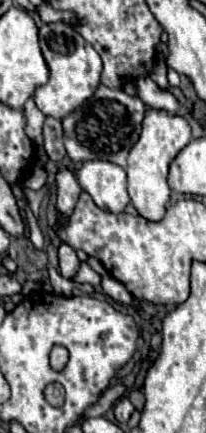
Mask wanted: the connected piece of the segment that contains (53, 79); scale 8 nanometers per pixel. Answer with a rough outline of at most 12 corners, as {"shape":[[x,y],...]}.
{"shape":[[43,24],[49,82],[33,98],[61,120],[97,90],[101,58],[73,26]]}

